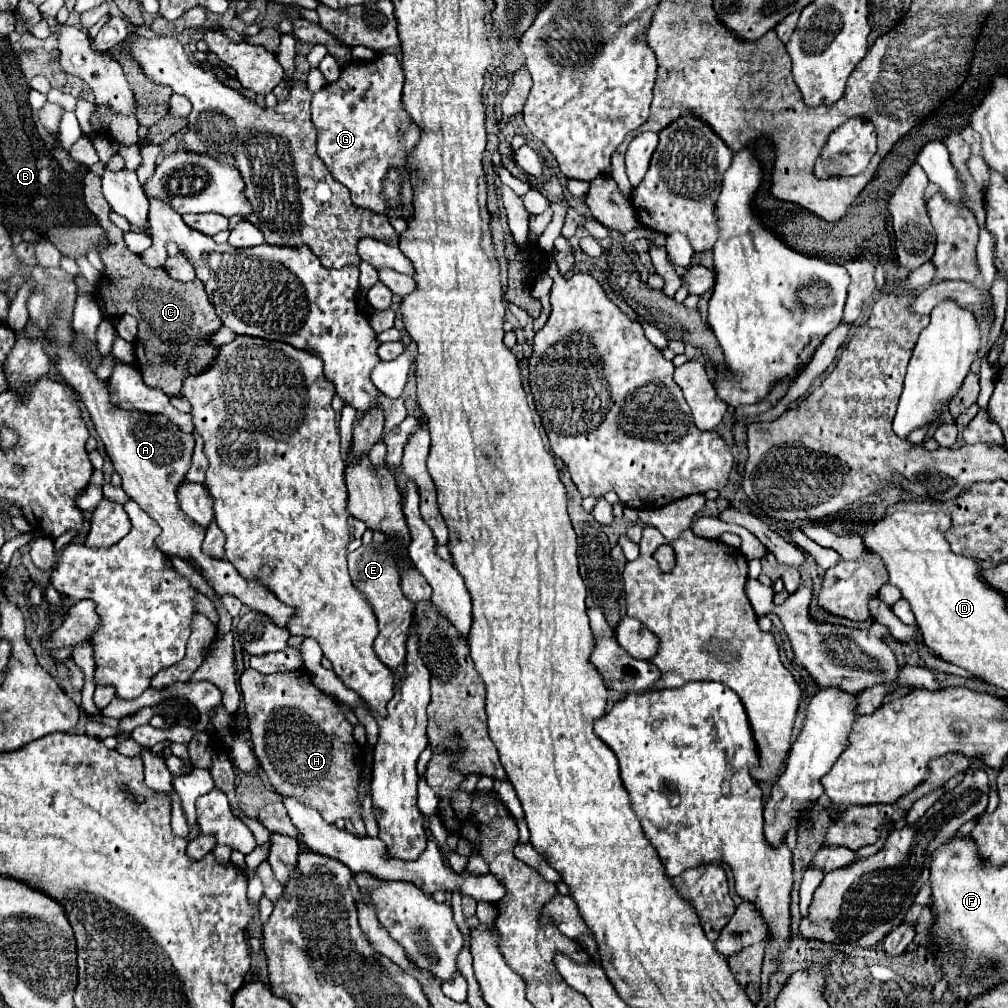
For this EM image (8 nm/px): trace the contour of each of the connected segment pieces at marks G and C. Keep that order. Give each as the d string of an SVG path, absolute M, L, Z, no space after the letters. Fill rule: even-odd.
M383 54L377 60L361 62L351 60L343 70L337 82L321 88L311 102L313 126L317 130L317 156L325 162L331 176L349 188L351 200L355 206L385 214L389 218L413 218L413 172L407 166L409 154L415 150L421 140L421 128L405 114L401 106L403 90L403 70L399 60L393 54Z
M87 172L83 182L83 196L85 206L97 216L99 226L109 234L111 240L109 246L99 252L107 270L111 272L111 278L99 282L95 290L95 300L99 302L99 308L105 316L115 318L121 314L131 314L139 320L137 364L141 368L143 382L147 386L167 392L169 396L177 396L185 374L199 374L213 362L217 354L217 348L205 344L205 336L221 326L215 306L209 302L201 280L177 282L169 278L163 268L149 268L139 260L137 254L127 250L123 242L123 230L119 230L109 220L111 206L101 194L101 176ZM163 354L171 354L175 360L167 362Z

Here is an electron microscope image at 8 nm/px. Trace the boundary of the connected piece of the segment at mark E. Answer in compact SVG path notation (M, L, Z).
M363 544L355 552L349 552L349 574L353 586L369 600L373 612L379 620L379 636L375 638L375 654L377 658L391 670L405 664L405 640L409 624L413 622L413 604L401 592L399 570L391 552L391 546L385 544Z

